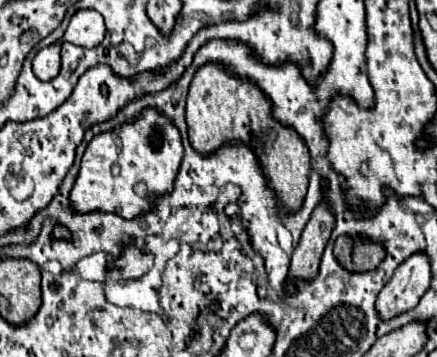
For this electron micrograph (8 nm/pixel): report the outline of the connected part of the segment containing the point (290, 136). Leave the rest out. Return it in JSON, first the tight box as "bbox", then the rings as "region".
{"bbox":[186,62,310,210],"region":[[[206,62],[192,78],[186,100],[186,122],[190,144],[202,154],[214,152],[218,146],[234,138],[250,144],[258,154],[268,184],[272,190],[276,190],[282,208],[298,210],[302,206],[310,176],[308,146],[296,130],[282,126],[282,122],[272,116],[272,102],[256,84],[246,78],[232,76],[216,62]]]}

